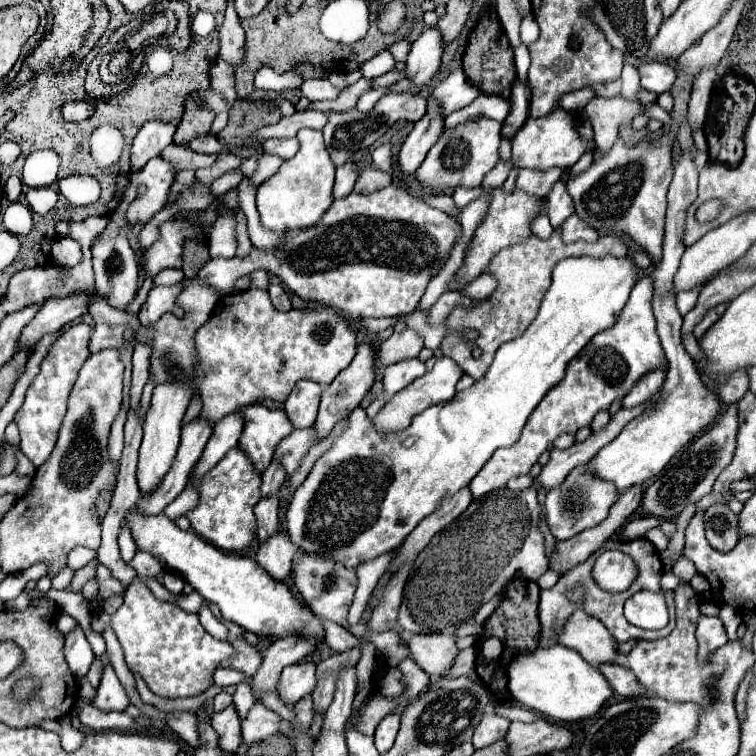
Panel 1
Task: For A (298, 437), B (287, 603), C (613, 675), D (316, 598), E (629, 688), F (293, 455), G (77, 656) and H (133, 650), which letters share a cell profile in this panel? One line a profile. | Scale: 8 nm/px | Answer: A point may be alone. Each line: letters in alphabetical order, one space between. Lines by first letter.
A F
B
C E
D
G
H

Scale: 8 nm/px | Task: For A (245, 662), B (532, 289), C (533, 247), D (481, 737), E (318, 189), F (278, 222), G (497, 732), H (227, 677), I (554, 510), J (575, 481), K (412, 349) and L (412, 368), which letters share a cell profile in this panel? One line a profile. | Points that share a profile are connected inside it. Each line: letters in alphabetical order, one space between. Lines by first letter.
A
B C
D G
E F
H
I J
K
L

